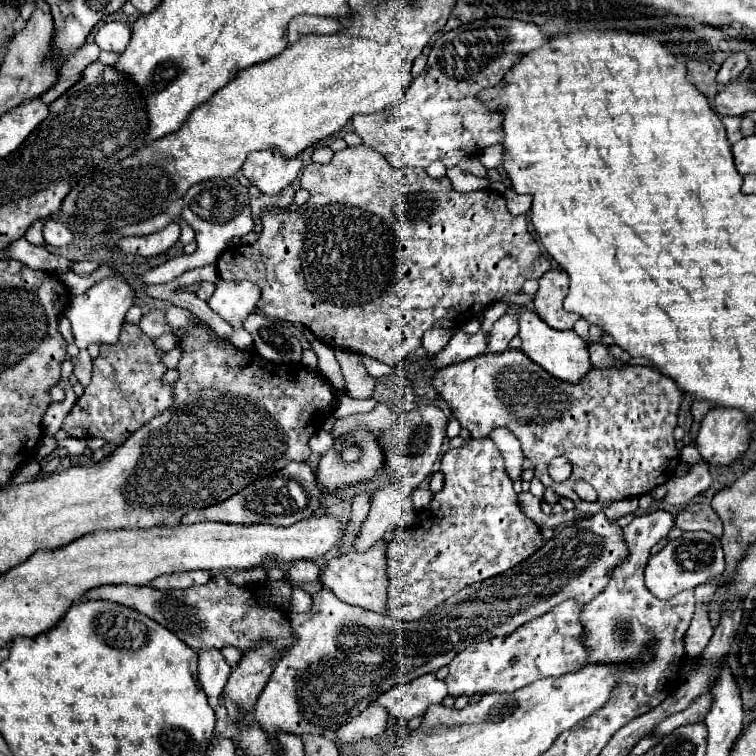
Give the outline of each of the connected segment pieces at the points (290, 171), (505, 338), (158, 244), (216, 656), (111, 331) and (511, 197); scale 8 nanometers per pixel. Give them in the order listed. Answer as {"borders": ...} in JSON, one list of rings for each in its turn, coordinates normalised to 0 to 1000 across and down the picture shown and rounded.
{"borders":[[[[365,196],[339,198],[325,206],[320,230],[349,257],[368,257],[394,233],[397,209],[378,209]]],[[[675,405],[669,415],[651,431],[648,437],[648,450],[646,450],[646,463],[648,466],[667,466],[672,460],[672,452],[685,442],[685,415],[690,405]]],[[[225,294],[220,302],[214,302],[204,310],[159,315],[153,331],[161,336],[183,336],[190,341],[204,341],[209,336],[222,333],[235,320],[235,315],[238,315],[238,296]]],[[[267,860],[265,876],[262,876],[262,902],[270,918],[291,921],[302,902],[304,886],[307,884],[299,878],[291,860]]],[[[151,365],[124,376],[111,389],[103,389],[93,397],[87,418],[95,429],[98,455],[106,463],[114,463],[119,455],[151,455],[159,444],[159,434],[164,429],[164,418],[169,407],[177,402],[177,381],[169,365]]],[[[672,249],[667,254],[667,262],[669,262],[669,272],[672,272],[672,280],[685,286],[685,283],[693,283],[701,278],[701,270],[704,270],[704,259],[698,257],[683,257],[677,249]]]]}

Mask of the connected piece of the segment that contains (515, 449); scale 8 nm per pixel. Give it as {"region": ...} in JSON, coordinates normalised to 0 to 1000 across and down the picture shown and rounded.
{"region":[[[656,566],[648,579],[653,582],[653,587],[661,593],[667,608],[669,608],[669,622],[675,627],[677,635],[685,635],[690,627],[690,611],[693,611],[693,601],[688,595],[688,585],[683,585],[683,579],[677,579],[677,574],[672,574],[672,569],[667,566]]]}

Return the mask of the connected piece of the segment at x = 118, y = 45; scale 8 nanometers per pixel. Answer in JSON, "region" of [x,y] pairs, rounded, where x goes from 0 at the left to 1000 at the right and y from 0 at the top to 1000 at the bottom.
{"region":[[[140,29],[132,34],[132,40],[127,42],[127,58],[132,61],[132,66],[143,66],[143,69],[153,69],[161,71],[172,56],[172,34],[164,29]]]}

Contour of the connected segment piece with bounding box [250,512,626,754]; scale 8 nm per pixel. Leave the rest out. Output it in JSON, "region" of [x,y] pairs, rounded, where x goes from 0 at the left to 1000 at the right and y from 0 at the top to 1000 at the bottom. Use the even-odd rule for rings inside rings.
{"region":[[[796,677],[786,680],[780,688],[762,688],[749,696],[735,712],[730,712],[717,728],[712,728],[704,738],[693,741],[688,749],[661,762],[616,775],[595,791],[595,799],[587,799],[590,804],[582,807],[579,815],[558,817],[556,825],[532,825],[511,812],[460,802],[450,796],[437,780],[423,780],[413,788],[413,794],[421,794],[423,802],[418,802],[415,796],[413,810],[384,812],[384,823],[389,836],[394,839],[394,849],[365,876],[349,915],[344,918],[336,934],[331,955],[341,958],[360,976],[368,997],[373,997],[373,989],[368,987],[370,968],[392,974],[429,968],[439,971],[444,963],[460,955],[460,950],[468,950],[471,944],[481,942],[489,929],[508,918],[508,913],[553,897],[558,892],[577,889],[579,884],[595,878],[595,873],[622,852],[651,841],[672,841],[693,823],[720,812],[722,807],[733,804],[746,794],[762,794],[767,802],[778,799],[788,786],[794,786],[794,780],[799,780],[815,743],[825,735],[825,730],[828,722],[823,717],[823,701],[812,690],[807,690]]]}

